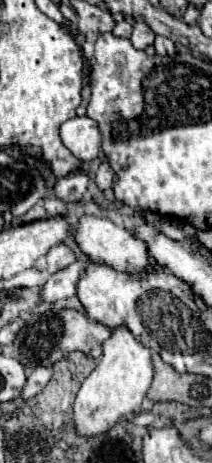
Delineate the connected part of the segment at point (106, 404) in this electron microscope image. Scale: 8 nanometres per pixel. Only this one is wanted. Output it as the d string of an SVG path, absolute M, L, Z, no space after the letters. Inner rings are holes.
M120 326L112 332L112 338L102 346L102 358L98 360L94 372L82 382L76 402L74 402L74 424L76 434L84 438L94 438L106 434L118 420L128 414L136 414L152 382L152 360L150 350L144 348L128 328Z

